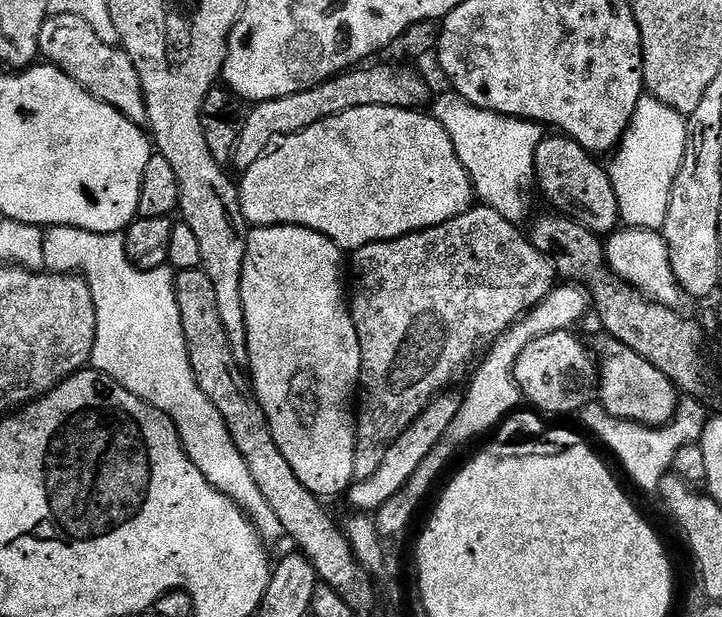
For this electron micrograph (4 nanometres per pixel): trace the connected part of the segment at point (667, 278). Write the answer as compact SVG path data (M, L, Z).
M621 227L607 237L606 263L615 276L620 277L624 283L631 284L639 295L647 296L655 304L661 304L667 308L679 309L681 307L680 284L674 278L668 247L660 232Z

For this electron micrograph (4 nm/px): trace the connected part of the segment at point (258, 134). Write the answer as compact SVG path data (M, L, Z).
M376 64L373 68L364 68L368 66L357 66L349 71L341 72L338 76L333 76L331 80L322 82L310 90L302 90L298 94L286 94L286 98L274 98L261 104L255 105L245 115L245 125L242 128L242 134L238 137L237 146L233 151L231 163L237 164L240 170L246 170L254 166L273 147L277 138L293 136L318 122L322 122L331 116L342 114L346 110L354 110L362 106L386 106L387 108L410 108L424 106L429 103L428 84L416 72L411 72L408 68L395 68L392 64Z

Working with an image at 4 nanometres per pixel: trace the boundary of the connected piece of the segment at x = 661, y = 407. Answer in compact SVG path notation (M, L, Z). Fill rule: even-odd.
M604 338L600 348L604 352L612 352L598 364L600 407L607 410L614 418L629 420L635 424L646 424L649 428L659 428L661 424L667 424L676 413L678 403L678 389L672 380L666 378L666 374L662 374L658 366L621 346L616 340Z

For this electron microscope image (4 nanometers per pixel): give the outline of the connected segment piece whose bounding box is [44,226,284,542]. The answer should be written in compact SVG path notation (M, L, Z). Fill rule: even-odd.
M52 226L44 233L44 245L47 271L81 272L90 286L90 294L94 294L96 337L91 367L105 372L111 380L130 390L130 394L169 416L190 462L202 470L202 478L235 502L265 541L281 539L284 531L278 517L258 491L242 454L238 454L238 446L234 446L234 438L230 438L230 430L226 430L226 422L222 422L222 414L214 410L214 402L202 394L194 378L178 314L173 269L165 266L145 272L138 270L126 258L123 235L114 232L98 234L70 226Z

